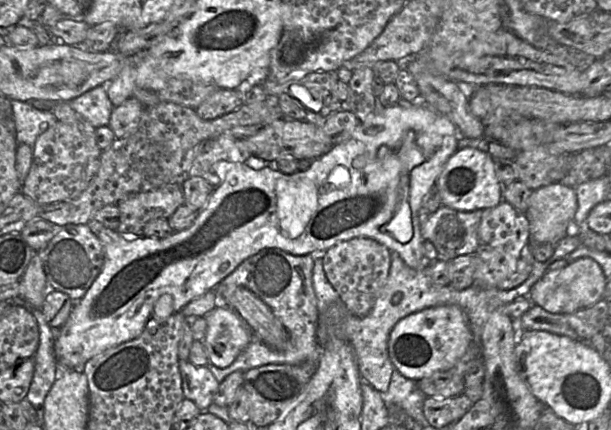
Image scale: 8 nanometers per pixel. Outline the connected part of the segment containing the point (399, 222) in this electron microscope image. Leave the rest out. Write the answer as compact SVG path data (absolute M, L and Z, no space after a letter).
M416 102L416 103L398 103L394 106L391 106L391 107L385 107L383 112L381 112L380 114L372 112L363 122L361 122L361 124L357 127L357 129L353 132L353 134L351 135L351 137L349 139L345 140L342 143L335 144L326 153L324 153L321 157L314 159L310 168L306 171L295 172L291 175L287 175L287 174L284 174L284 173L280 172L279 170L277 170L277 168L271 168L270 166L264 166L262 169L257 170L257 169L253 169L253 168L249 167L247 164L236 165L236 164L232 164L232 163L228 163L228 162L218 163L221 170L226 170L227 171L226 176L225 176L225 180L219 186L214 188L211 196L208 199L208 202L199 211L194 223L189 228L187 228L185 230L182 230L182 231L179 231L179 232L173 232L170 236L168 236L166 238L158 239L158 238L150 238L150 237L123 236L123 235L119 234L117 231L106 228L105 226L103 226L101 223L99 223L97 221L90 220L87 223L88 227L93 232L93 234L101 241L101 243L103 245L104 265L103 265L102 271L100 272L98 277L95 279L95 281L93 282L93 284L91 285L91 287L89 288L87 293L73 307L73 309L70 313L70 316L69 316L68 320L66 321L66 323L64 324L64 326L61 327L59 330L54 332L54 352L55 352L57 362L68 366L71 369L80 370L85 365L85 363L87 361L89 361L90 359L92 359L93 357L103 353L104 351L106 351L106 350L108 350L112 347L115 347L115 346L117 346L121 343L124 343L124 342L127 342L127 341L130 341L132 339L137 338L144 331L148 321L150 319L154 319L153 318L154 306L155 306L156 302L160 299L161 296L169 295L169 296L172 297L172 310L173 310L172 314L174 314L176 312L180 312L192 300L202 296L203 294L205 294L209 290L214 290L220 284L220 282L223 279L225 279L229 274L231 274L244 260L246 260L247 258L259 253L263 249L279 248L279 249L284 250L284 251L286 251L290 254L293 254L293 255L307 255L307 254L310 254L311 252L317 251L317 250L326 251L330 247L332 247L335 244L337 244L339 242L342 242L342 241L347 241L347 240L350 240L350 239L353 239L353 238L359 238L359 237L367 237L367 238L374 239L377 242L383 244L391 252L397 252L401 256L403 261L409 267L414 268L414 269L424 267L424 260L426 260L426 258L425 258L425 255L424 255L423 242L424 242L425 239L423 239L423 237L421 235L421 230L420 230L421 224L420 224L420 219L419 219L419 211L422 207L423 200L424 200L426 194L436 184L440 174L442 173L442 171L444 169L444 166L445 166L446 162L459 149L458 148L458 140L460 138L464 138L464 137L460 137L460 133L459 133L459 130L456 127L456 125L449 118L447 118L446 116L436 112L431 107L429 107L429 106L423 104L423 103L420 103L420 102Z

